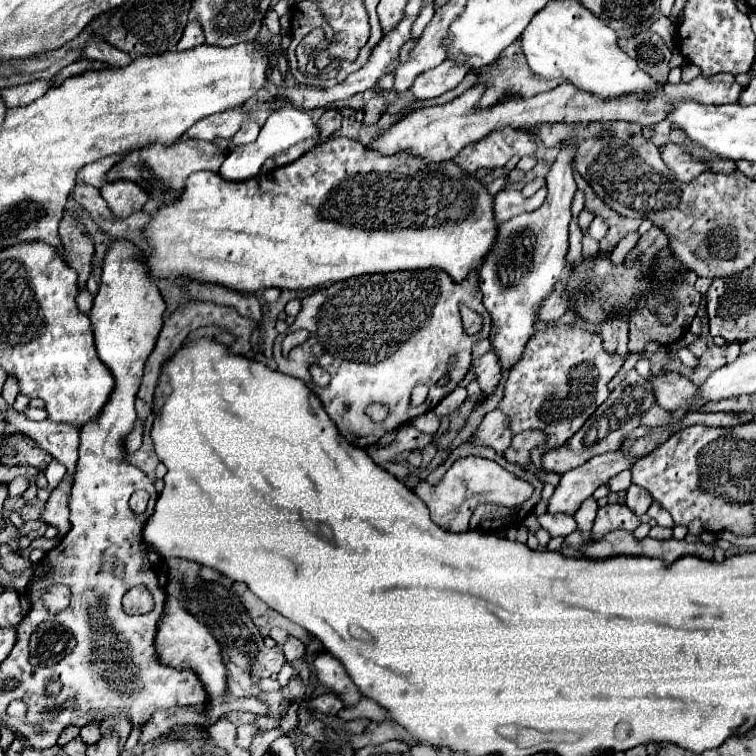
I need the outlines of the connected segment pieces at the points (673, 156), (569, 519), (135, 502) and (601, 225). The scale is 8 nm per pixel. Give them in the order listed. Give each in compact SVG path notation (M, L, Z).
M668 143L662 147L662 159L674 171L674 175L686 183L698 177L702 171L710 169L708 161L694 159L682 145L676 145L676 143Z
M544 513L538 517L542 529L546 529L552 537L558 537L558 535L570 535L572 531L576 531L576 521L572 515L550 515L550 513Z
M138 491L138 493L134 493L132 497L130 497L130 509L134 511L134 513L144 513L146 511L146 505L148 505L148 499L150 499L150 495L148 495L148 491Z
M594 217L594 221L592 221L588 233L590 233L594 239L598 239L598 241L604 239L606 233L608 233L608 225L606 225L606 221L604 221L602 217Z

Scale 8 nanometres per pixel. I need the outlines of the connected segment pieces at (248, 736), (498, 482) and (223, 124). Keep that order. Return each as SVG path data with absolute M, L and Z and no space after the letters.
M240 725L238 733L236 733L236 745L242 749L248 749L252 743L252 737L256 735L258 727L256 725Z
M468 455L464 459L454 461L454 465L446 471L446 475L436 485L430 485L428 481L418 481L414 487L414 493L428 505L432 513L432 521L436 525L440 525L446 531L460 533L470 529L468 521L472 517L472 511L480 503L498 503L506 507L518 507L532 497L534 487L490 459Z
M230 109L230 111L224 111L224 113L210 115L206 119L198 121L198 125L190 127L180 137L180 141L184 141L186 137L194 137L194 139L202 139L202 141L230 139L240 129L240 125L246 121L246 117L248 117L246 109Z

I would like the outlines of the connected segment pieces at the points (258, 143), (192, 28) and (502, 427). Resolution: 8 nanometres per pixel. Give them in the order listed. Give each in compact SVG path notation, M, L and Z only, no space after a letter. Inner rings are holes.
M286 103L284 107L272 111L254 143L238 145L238 149L232 149L228 153L226 161L220 167L220 175L226 177L228 181L246 181L248 177L256 177L266 159L274 159L276 167L288 165L290 161L296 161L300 155L304 155L308 149L316 147L316 135L318 129L312 123L310 115L306 111L296 109L292 103Z
M194 21L194 23L188 23L186 25L184 35L182 35L180 43L178 43L178 51L188 51L190 47L198 47L202 43L206 43L204 41L204 33L202 33L202 27L198 25L198 21Z
M500 409L490 411L480 427L474 433L474 443L476 445L490 445L496 453L504 453L504 449L510 445L512 433L510 433L510 417L502 413Z

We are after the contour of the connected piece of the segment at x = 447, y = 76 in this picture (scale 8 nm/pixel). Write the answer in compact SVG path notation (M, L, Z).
M444 61L442 65L420 73L412 83L414 99L438 97L454 89L464 79L466 73L468 73L468 67L460 67L454 61Z

